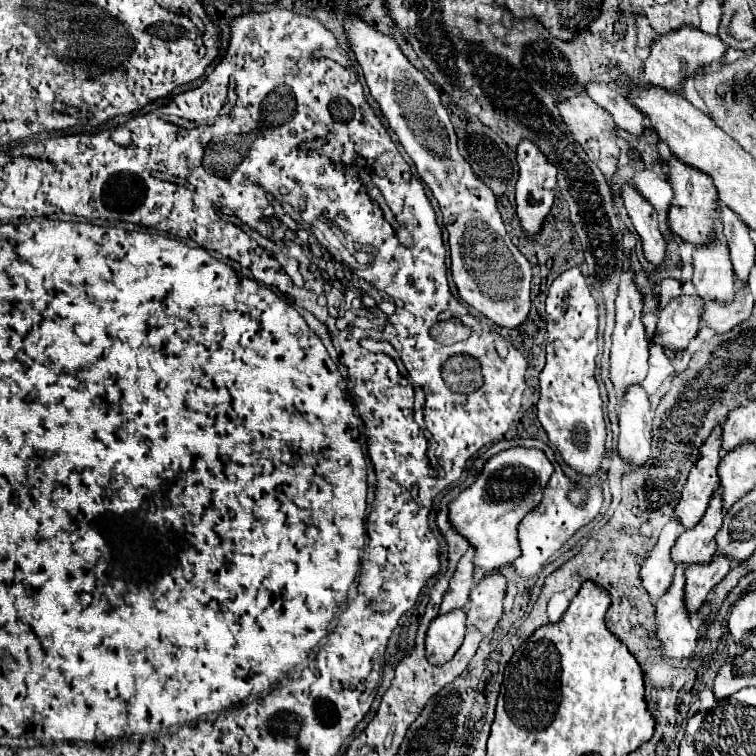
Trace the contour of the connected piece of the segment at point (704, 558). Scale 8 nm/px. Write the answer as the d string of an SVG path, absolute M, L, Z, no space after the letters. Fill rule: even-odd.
M720 490L714 492L710 498L710 504L702 516L702 520L690 528L684 530L674 548L672 548L672 560L676 564L708 564L716 552L714 536L722 528L724 512L722 512L722 494Z

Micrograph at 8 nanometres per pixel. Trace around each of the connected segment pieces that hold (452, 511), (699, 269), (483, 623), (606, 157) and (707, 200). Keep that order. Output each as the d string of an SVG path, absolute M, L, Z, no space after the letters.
M508 448L492 456L476 482L464 488L448 504L448 522L450 526L464 536L474 548L474 566L492 574L504 564L510 564L520 556L516 528L520 520L540 504L542 492L552 476L554 468L536 448Z
M718 228L718 236L714 236L714 244L710 244L710 248L694 248L692 256L692 282L698 296L704 300L718 300L728 304L736 294L736 282L722 230Z
M502 574L484 576L470 592L466 606L466 628L488 636L502 618L502 600L506 594L506 578Z
M576 96L576 98L564 100L564 102L558 104L558 110L560 110L560 116L562 116L564 124L568 126L568 132L584 148L588 158L602 170L602 174L606 176L606 180L610 184L612 176L618 170L618 156L620 156L618 132L616 132L618 128L614 124L614 120L610 120L610 114L604 108L598 108L598 104L594 104L590 100L590 96Z
M674 156L666 160L666 166L668 166L668 182L674 192L674 198L668 210L668 228L676 232L682 240L688 240L692 244L706 244L718 226L718 218L716 218L718 216L718 192L710 176L704 174L702 170L696 170L684 164L682 160Z

